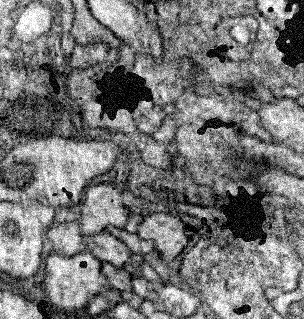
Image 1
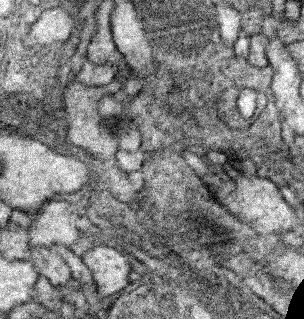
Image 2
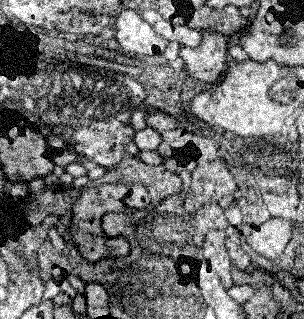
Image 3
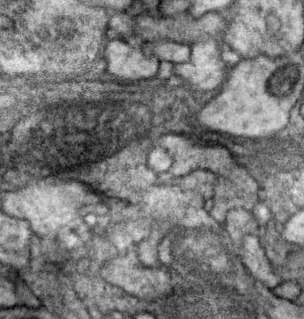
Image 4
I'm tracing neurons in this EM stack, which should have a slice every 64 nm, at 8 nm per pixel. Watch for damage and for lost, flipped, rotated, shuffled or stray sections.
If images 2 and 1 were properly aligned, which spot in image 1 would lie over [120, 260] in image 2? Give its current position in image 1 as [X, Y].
[173, 221]

